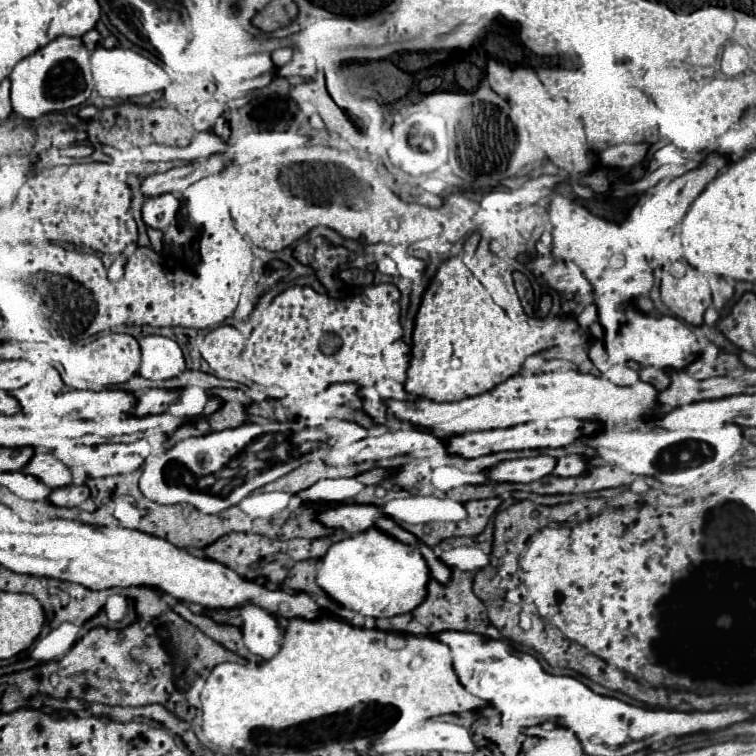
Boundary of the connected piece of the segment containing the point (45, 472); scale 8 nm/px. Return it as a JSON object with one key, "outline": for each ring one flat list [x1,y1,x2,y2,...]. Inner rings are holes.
{"outline":[[35,454,21,472,37,476,37,480,41,480,49,488,61,488,71,484,69,468,65,468,53,454]]}

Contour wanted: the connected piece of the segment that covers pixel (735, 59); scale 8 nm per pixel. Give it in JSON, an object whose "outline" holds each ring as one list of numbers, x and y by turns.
{"outline":[[729,44,723,48,721,54,721,72,725,76,737,76,741,72,745,72,749,62,749,54,741,44]]}

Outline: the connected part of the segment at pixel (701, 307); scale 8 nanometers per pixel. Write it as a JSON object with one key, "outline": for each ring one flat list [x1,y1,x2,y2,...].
{"outline":[[685,268,685,276,675,278,661,294,667,308,691,326,703,326,703,314,711,306,711,290,705,276,695,268]]}

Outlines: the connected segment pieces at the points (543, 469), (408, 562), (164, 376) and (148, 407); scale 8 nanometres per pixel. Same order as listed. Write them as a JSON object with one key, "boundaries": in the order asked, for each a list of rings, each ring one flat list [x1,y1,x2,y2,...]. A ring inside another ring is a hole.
{"boundaries":[[[541,454,533,458,501,462,491,470,487,470,487,476,495,482,535,482,539,478,549,476,555,466,557,466,557,458]],[[377,528,335,542,319,564,317,584,325,594,341,606,371,618,391,618,415,610,425,600,431,580,429,568,415,546,407,546]],[[145,336,139,340,139,348,141,348,141,368,139,374,145,376,147,380,169,380,179,376,185,370,185,358,183,352,179,348,179,344,171,338,165,336]],[[153,388,149,392,145,392,145,396,137,398,137,404,133,408,133,416,149,416,149,414,161,414,167,410,169,402,179,396,181,390,159,390]]]}

